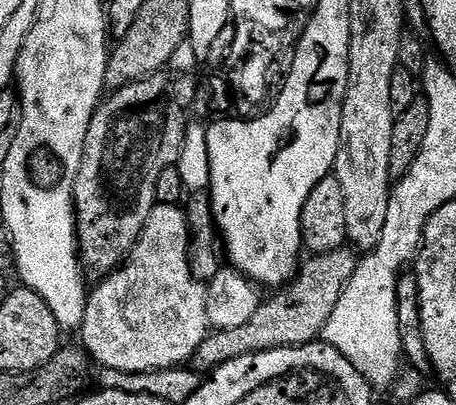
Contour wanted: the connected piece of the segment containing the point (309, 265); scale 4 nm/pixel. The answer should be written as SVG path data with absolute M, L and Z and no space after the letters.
M342 245L335 251L314 254L307 259L298 266L297 274L284 287L270 294L273 295L270 299L262 301L259 309L255 309L255 313L244 325L238 325L235 329L214 330L206 335L191 356L191 363L204 373L209 373L235 357L314 342L324 332L327 317L331 317L335 311L335 305L347 281L351 279L351 273L355 273L359 255L356 250Z

